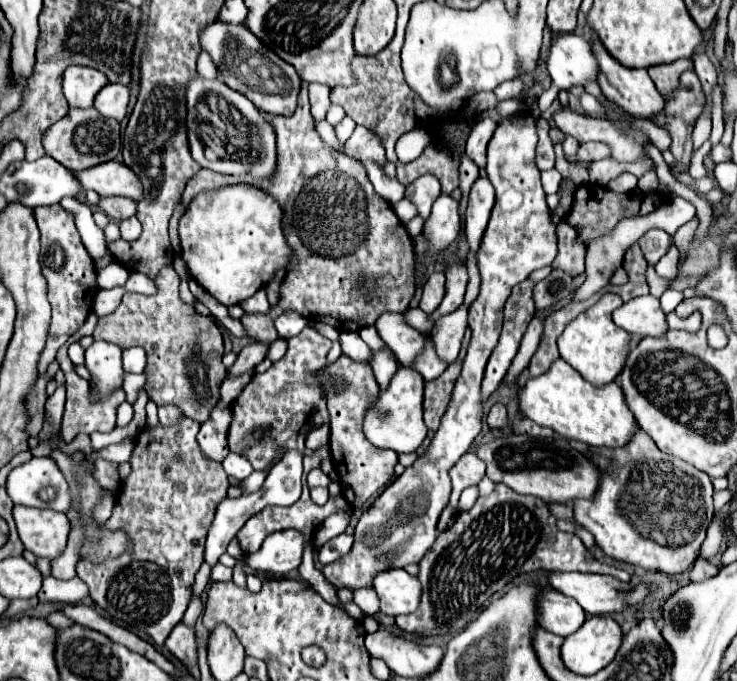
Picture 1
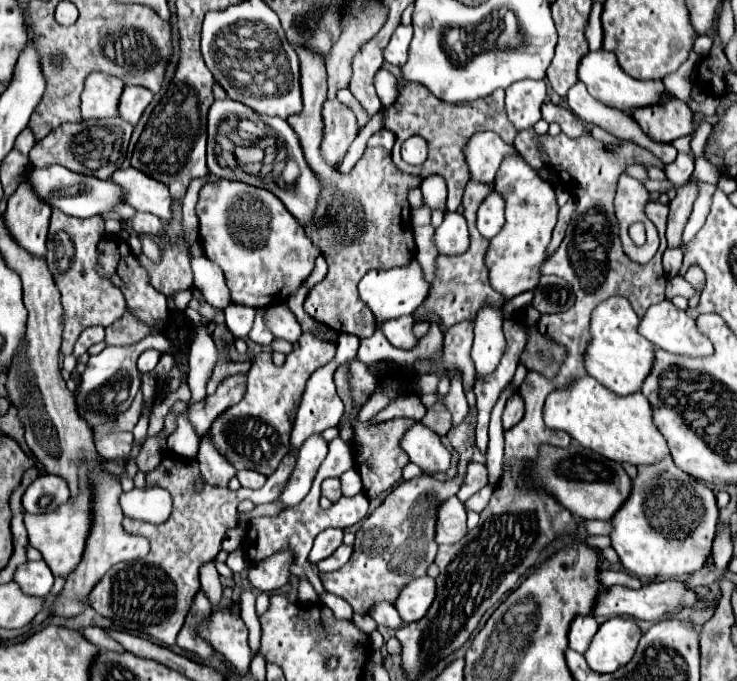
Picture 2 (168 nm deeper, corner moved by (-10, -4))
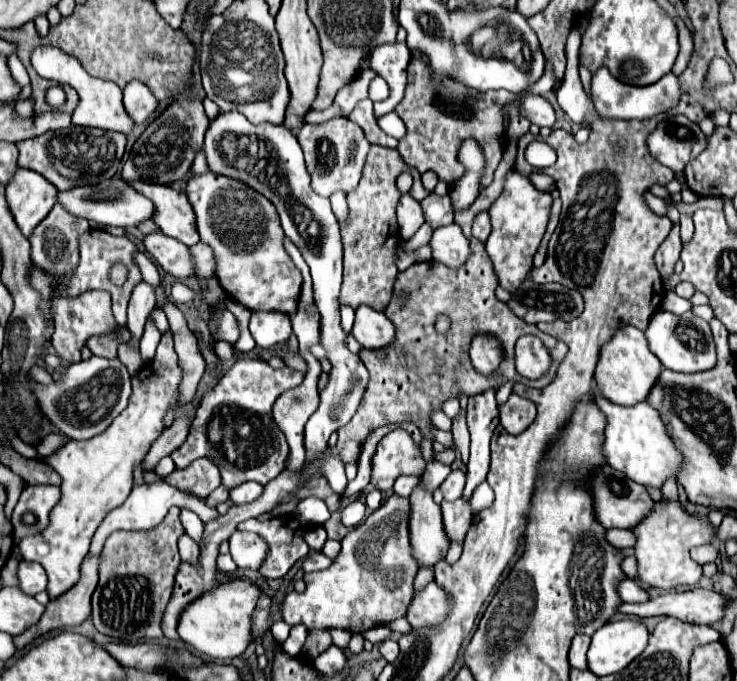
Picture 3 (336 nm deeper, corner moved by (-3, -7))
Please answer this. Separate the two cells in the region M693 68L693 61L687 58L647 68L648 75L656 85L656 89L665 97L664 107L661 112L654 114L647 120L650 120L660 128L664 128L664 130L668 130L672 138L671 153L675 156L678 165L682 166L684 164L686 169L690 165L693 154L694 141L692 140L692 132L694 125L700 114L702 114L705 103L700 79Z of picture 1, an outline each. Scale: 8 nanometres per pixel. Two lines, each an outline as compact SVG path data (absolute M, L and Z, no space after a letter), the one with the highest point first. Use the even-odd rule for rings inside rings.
M684 58L668 64L649 66L647 72L652 82L656 85L658 92L663 97L667 97L678 89L681 74L693 68L693 61Z
M694 69L686 70L679 78L678 89L671 93L671 95L665 97L664 107L661 112L647 118L647 120L650 120L656 126L668 130L672 138L671 153L675 156L678 165L682 166L684 164L684 168L686 169L690 165L693 154L694 141L692 140L692 132L696 120L698 120L700 114L703 112L704 103L705 97L696 71Z

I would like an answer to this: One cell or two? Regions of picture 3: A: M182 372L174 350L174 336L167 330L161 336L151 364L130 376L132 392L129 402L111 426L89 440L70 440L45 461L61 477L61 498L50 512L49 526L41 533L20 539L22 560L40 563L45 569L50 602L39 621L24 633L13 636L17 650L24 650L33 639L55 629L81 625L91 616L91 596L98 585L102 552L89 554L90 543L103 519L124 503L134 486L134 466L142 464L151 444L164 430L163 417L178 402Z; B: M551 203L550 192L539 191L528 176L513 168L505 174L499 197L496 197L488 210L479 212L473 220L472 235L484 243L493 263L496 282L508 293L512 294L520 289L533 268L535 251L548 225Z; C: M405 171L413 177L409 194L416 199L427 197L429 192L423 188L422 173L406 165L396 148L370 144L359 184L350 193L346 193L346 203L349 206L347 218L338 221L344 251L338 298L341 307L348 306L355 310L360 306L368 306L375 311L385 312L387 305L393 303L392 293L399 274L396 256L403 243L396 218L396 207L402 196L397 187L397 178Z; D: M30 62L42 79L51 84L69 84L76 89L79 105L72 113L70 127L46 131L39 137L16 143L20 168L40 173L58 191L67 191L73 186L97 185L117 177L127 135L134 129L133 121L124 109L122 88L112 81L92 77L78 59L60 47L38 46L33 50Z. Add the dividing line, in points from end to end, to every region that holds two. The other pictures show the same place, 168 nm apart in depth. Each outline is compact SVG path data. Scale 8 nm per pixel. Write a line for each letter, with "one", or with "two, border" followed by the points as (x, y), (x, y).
A: two, border (88, 554), (80, 562), (79, 576), (76, 581), (67, 590), (50, 600)
B: two, border (488, 210), (491, 230), (484, 243)
C: one
D: two, border (72, 124), (116, 130), (126, 136)

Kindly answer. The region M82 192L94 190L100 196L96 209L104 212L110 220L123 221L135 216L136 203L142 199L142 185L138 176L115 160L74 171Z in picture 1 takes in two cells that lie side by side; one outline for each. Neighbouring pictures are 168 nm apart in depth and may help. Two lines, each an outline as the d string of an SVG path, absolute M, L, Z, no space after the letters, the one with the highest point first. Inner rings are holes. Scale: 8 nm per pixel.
M115 160L74 171L81 184L82 192L94 190L100 197L126 197L133 201L142 199L142 185L138 176L123 164Z
M100 197L96 209L104 212L110 220L123 221L135 216L137 201L126 197Z

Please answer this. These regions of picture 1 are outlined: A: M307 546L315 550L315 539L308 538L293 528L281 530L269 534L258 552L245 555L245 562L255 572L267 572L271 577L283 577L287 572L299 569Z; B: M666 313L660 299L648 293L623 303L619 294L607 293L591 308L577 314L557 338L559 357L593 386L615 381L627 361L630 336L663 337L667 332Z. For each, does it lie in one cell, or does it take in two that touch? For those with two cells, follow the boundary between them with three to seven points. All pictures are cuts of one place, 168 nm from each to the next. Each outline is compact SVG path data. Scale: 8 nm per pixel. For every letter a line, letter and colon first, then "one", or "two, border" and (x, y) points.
A: one
B: two, border (622, 302), (611, 314), (611, 318), (630, 335)

